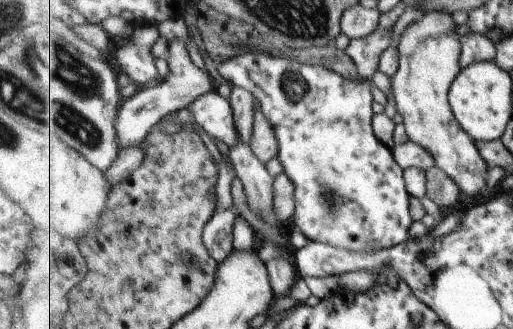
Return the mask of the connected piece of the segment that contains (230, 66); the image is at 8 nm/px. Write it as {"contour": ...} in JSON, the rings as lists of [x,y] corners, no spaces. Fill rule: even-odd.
{"contour":[[[242,52],[239,55],[223,61],[217,67],[217,71],[223,80],[228,84],[239,85],[241,88],[247,89],[253,93],[257,101],[261,105],[265,117],[271,121],[277,139],[279,139],[279,155],[278,160],[282,164],[283,173],[287,173],[287,177],[293,181],[295,185],[295,203],[297,203],[297,211],[291,220],[290,226],[297,226],[303,235],[307,235],[308,239],[313,242],[321,242],[324,244],[334,245],[347,251],[381,251],[381,249],[391,249],[397,247],[401,243],[409,240],[409,229],[413,225],[413,215],[411,215],[411,194],[406,186],[404,178],[404,169],[395,159],[394,152],[387,144],[375,135],[373,119],[373,93],[371,93],[371,80],[359,81],[345,79],[336,71],[329,71],[327,67],[321,67],[319,64],[309,64],[308,62],[300,62],[296,59],[287,58],[285,55],[266,54],[261,52]]]}

